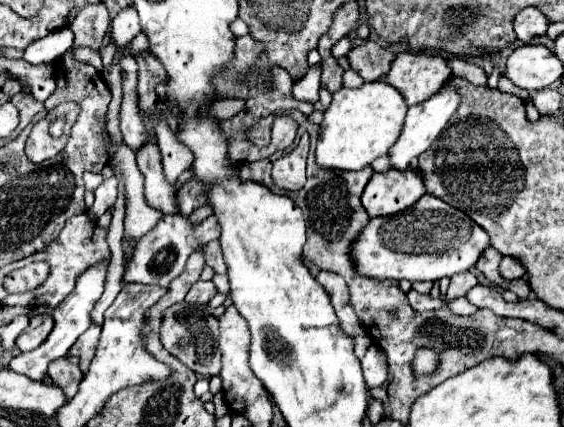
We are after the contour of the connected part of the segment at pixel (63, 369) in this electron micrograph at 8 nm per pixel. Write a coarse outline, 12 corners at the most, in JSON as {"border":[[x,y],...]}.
{"border":[[64,356],[48,366],[52,384],[74,398],[82,372],[78,358]]}

